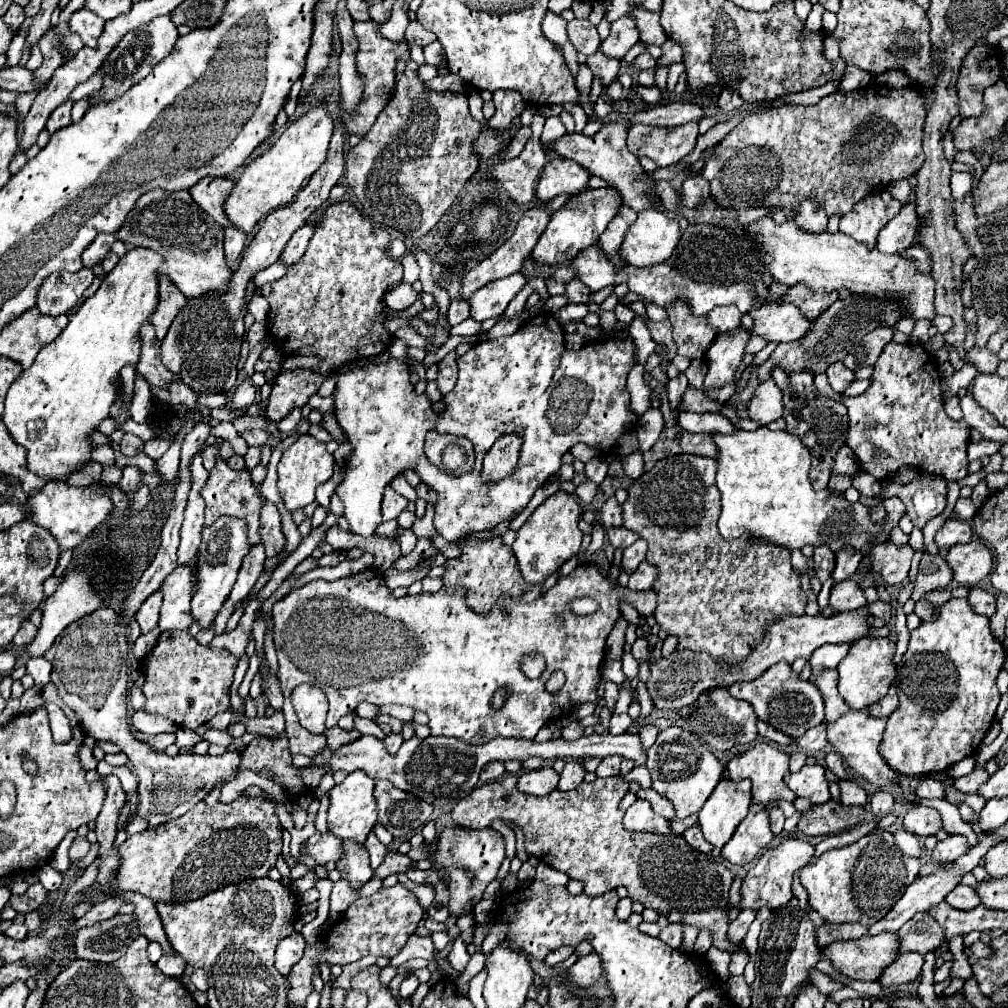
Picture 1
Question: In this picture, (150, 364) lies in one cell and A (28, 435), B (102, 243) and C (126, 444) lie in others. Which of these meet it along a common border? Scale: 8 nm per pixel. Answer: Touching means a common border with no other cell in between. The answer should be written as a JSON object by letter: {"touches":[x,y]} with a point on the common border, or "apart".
{"A":{"touches":[140,341]},"B":"apart","C":"apart"}

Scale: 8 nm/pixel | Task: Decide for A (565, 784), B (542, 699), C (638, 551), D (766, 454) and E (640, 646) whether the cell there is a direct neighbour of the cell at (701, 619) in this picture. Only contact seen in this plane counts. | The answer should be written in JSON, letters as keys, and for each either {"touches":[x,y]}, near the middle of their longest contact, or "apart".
{"A":"apart","B":{"touches":[657,599]},"C":{"touches":[647,546]},"D":{"touches":[741,536]},"E":"apart"}

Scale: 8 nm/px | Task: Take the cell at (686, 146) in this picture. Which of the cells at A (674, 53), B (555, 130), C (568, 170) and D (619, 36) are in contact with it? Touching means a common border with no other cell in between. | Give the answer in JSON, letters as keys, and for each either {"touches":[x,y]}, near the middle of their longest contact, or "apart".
{"A":"apart","B":"apart","C":"apart","D":"apart"}

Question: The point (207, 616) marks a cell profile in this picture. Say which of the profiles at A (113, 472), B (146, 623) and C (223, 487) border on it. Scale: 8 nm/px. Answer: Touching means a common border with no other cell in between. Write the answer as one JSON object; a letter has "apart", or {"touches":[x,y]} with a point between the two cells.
{"A":"apart","B":"apart","C":{"touches":[234,517]}}

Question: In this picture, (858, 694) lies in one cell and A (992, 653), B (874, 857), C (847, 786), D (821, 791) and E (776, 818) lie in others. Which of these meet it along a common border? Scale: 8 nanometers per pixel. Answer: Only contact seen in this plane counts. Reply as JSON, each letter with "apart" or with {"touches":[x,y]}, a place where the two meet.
{"A":{"touches":[894,674]},"B":"apart","C":"apart","D":"apart","E":"apart"}

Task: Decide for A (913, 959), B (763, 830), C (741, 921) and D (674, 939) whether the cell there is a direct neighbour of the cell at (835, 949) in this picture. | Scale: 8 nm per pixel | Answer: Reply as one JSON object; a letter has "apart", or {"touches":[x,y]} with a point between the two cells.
{"A":{"touches":[887,965]},"B":"apart","C":"apart","D":"apart"}

